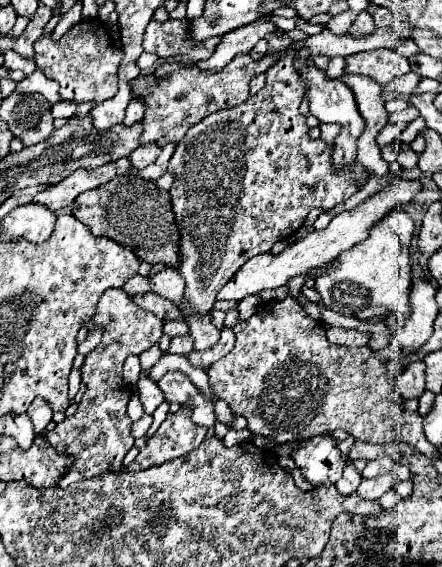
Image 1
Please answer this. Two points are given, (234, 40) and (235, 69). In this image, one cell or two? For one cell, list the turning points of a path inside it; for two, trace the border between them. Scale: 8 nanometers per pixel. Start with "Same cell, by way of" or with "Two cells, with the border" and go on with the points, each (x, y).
Two cells, with the border (196, 65), (201, 71), (206, 71), (208, 74), (218, 73), (233, 57), (240, 54), (249, 54)

